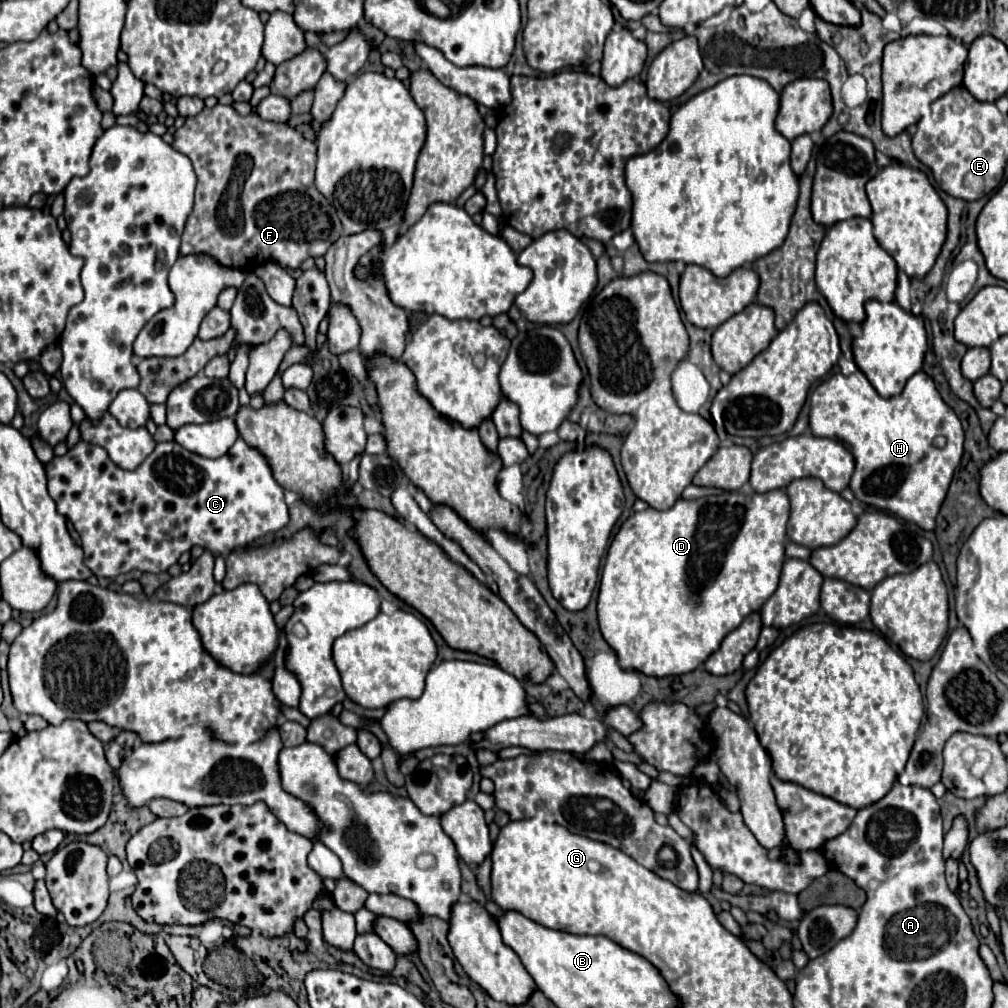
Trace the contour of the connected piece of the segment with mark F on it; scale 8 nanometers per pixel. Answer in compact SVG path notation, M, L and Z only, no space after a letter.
M216 104L214 108L204 108L198 116L186 118L184 126L174 132L172 148L192 160L198 176L196 202L184 226L180 254L208 254L222 266L238 270L252 270L274 260L280 260L282 266L298 268L308 256L324 256L342 234L334 208L314 184L316 144L294 128L260 120L254 112L240 116L232 106Z

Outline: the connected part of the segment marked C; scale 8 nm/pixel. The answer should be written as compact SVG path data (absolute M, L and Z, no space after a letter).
M242 438L216 460L188 452L178 442L160 442L134 472L112 464L104 448L78 442L62 458L56 456L46 464L46 476L48 492L56 500L58 512L66 516L80 534L84 564L94 576L116 578L130 570L158 574L178 562L178 558L192 546L200 546L212 552L212 556L228 556L236 548L244 548L290 522L284 488L276 482L268 458Z

